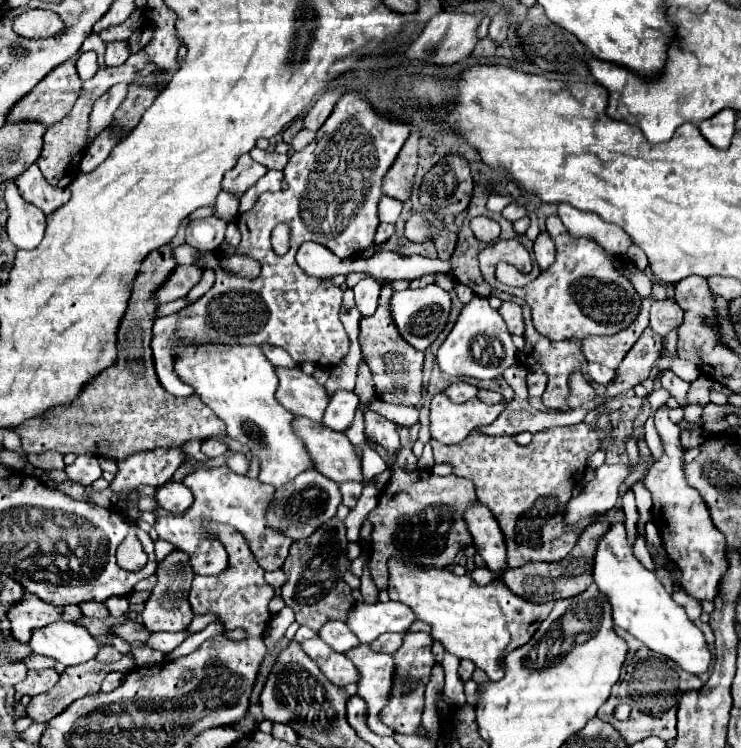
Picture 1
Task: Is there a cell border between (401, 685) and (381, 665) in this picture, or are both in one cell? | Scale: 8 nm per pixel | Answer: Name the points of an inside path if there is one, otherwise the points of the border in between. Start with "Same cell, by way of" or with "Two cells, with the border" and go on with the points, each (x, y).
Two cells, with the border (392, 655), (395, 670), (393, 671), (391, 690), (389, 691), (385, 708), (378, 716), (395, 733)

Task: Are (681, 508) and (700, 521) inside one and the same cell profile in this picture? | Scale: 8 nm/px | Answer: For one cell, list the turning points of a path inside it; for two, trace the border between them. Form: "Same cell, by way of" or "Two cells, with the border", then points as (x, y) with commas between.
Same cell, by way of (696, 520)

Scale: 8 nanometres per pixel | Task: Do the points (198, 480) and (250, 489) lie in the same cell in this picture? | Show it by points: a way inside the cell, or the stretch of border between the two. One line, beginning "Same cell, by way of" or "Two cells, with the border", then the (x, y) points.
Same cell, by way of (225, 493)

